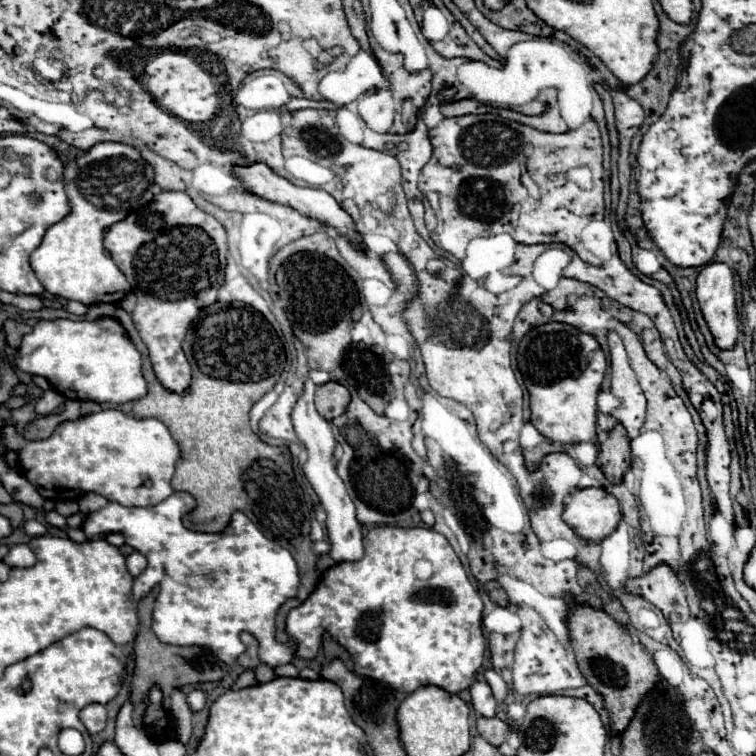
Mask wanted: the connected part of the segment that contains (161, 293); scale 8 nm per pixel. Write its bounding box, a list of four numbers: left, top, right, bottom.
[105,191,227,393]

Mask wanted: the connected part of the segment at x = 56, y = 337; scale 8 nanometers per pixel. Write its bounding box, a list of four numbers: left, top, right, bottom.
[15,317,147,405]

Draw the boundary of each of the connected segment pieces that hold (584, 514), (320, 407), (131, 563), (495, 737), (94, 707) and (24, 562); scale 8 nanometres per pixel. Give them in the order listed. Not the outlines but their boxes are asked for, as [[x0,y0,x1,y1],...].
[[563,487,621,541],[315,381,351,419],[126,551,147,577],[477,717,507,745],[81,703,107,735],[3,545,37,567]]

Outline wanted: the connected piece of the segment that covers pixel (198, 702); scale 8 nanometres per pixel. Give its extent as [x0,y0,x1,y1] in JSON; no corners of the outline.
[187,689,205,711]

